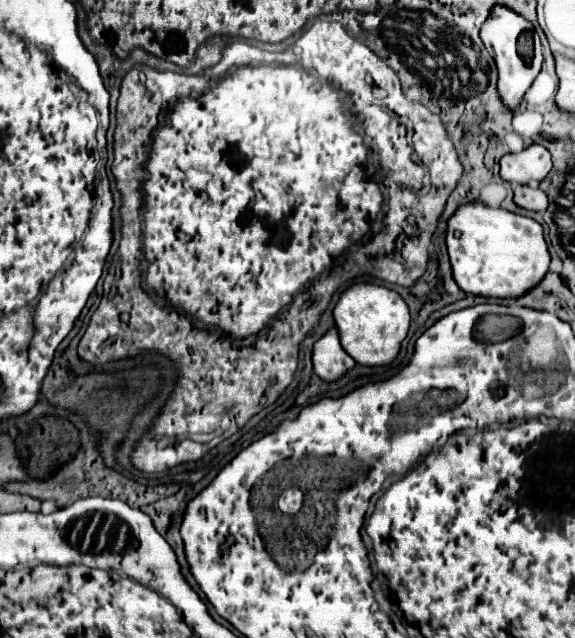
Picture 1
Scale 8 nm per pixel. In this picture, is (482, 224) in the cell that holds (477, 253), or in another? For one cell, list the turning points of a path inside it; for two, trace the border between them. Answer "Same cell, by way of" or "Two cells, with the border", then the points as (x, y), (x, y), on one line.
Same cell, by way of (472, 243)

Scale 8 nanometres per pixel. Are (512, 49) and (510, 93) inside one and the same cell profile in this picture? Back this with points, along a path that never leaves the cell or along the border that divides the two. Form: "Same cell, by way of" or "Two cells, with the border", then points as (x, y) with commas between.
Same cell, by way of (514, 87)

